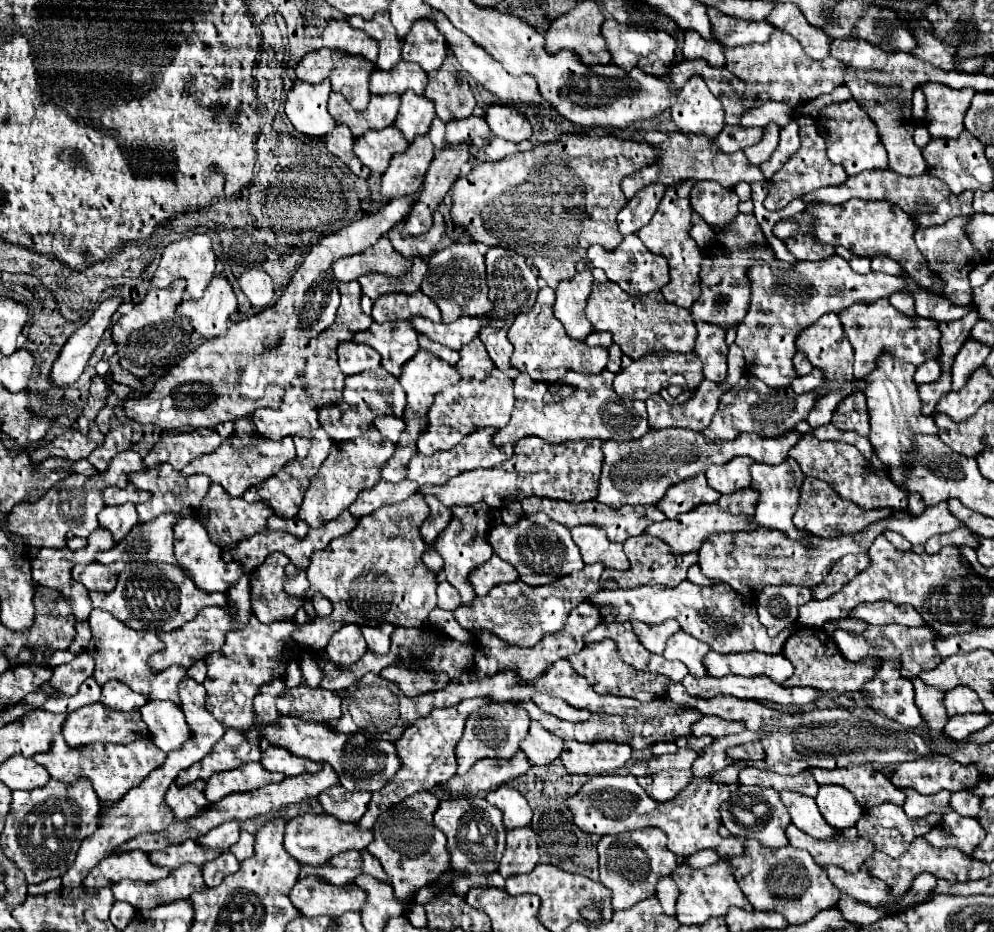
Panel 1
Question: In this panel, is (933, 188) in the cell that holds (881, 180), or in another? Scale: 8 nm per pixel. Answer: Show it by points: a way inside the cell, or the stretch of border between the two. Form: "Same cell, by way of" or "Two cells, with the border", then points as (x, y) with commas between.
Same cell, by way of (905, 193)

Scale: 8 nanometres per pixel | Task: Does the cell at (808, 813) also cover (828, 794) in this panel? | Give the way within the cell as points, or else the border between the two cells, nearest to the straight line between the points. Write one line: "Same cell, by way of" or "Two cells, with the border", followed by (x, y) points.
Two cells, with the border (814, 798), (823, 819), (836, 830)

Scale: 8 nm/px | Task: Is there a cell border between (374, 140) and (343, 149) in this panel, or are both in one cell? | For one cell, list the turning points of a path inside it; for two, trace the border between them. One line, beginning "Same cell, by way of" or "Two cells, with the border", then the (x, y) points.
Two cells, with the border (356, 138), (353, 147), (353, 151), (355, 152), (356, 158), (359, 158), (359, 161), (363, 163), (364, 166), (367, 166), (372, 172)

